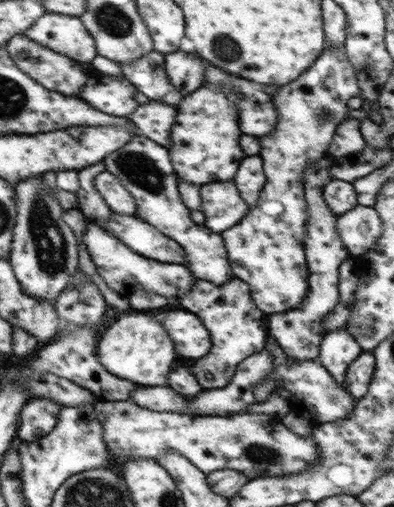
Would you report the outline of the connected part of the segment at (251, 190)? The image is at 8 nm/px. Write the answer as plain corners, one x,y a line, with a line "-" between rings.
259,155
246,157
240,162
237,174
232,180
249,208
255,206
266,184
263,164

